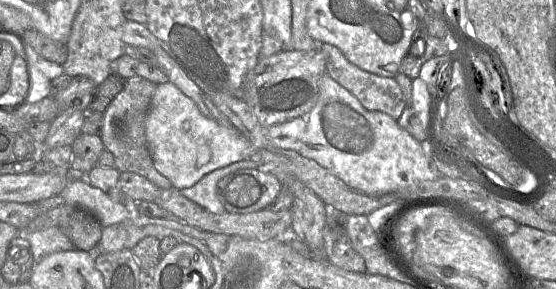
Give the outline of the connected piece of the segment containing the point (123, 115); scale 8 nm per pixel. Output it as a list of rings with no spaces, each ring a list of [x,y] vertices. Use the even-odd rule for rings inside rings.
[[[135,75],[126,80],[125,86],[104,111],[104,124],[100,138],[106,150],[114,155],[115,168],[120,172],[134,172],[147,178],[161,189],[172,187],[171,181],[154,166],[147,140],[146,118],[157,84]]]

